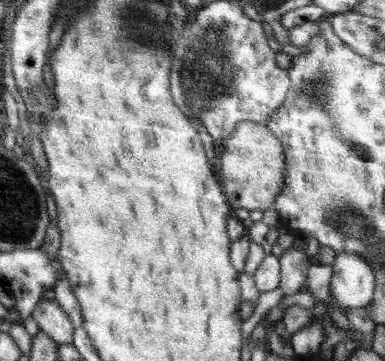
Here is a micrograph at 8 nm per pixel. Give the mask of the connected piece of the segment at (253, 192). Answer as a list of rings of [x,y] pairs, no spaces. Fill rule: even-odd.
[[[244,121],[239,123],[229,139],[223,142],[223,148],[219,148],[221,160],[217,160],[223,176],[223,194],[233,210],[247,209],[269,210],[274,206],[277,195],[283,189],[285,183],[285,160],[281,142],[273,136],[271,130],[265,124]]]

